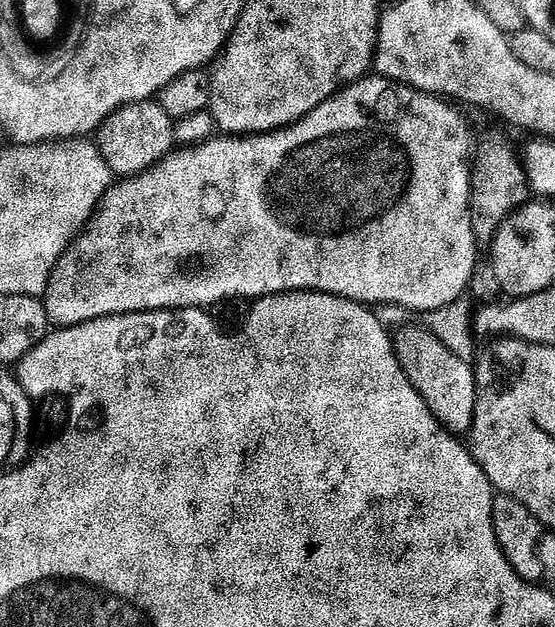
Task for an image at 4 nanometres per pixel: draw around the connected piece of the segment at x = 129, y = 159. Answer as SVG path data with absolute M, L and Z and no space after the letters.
M158 100L138 101L117 110L97 130L97 144L112 174L120 178L132 177L156 165L176 148L176 122L166 113Z

